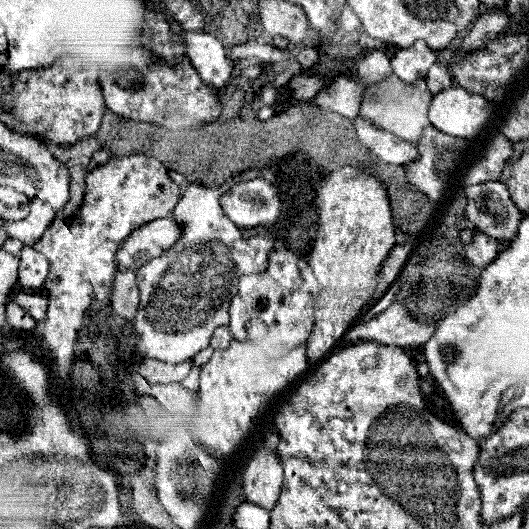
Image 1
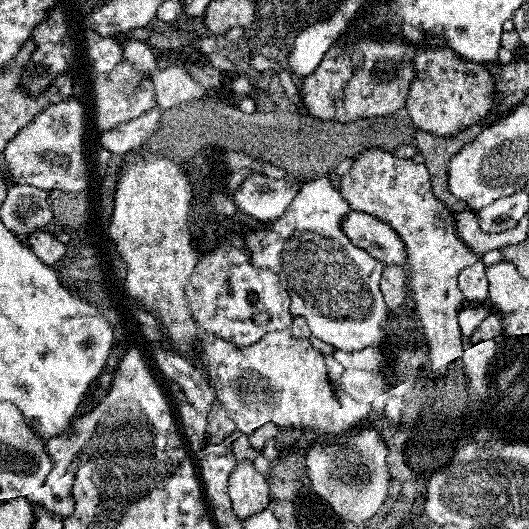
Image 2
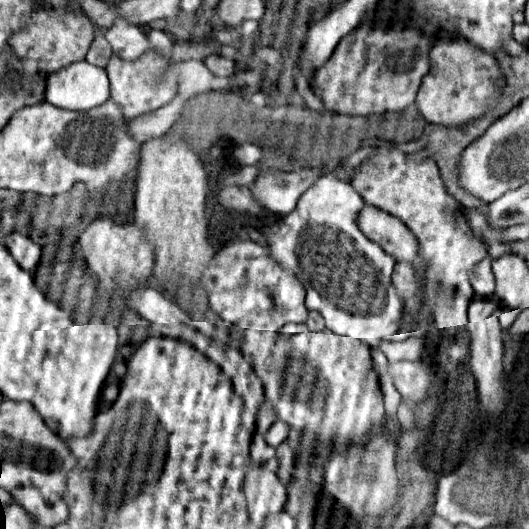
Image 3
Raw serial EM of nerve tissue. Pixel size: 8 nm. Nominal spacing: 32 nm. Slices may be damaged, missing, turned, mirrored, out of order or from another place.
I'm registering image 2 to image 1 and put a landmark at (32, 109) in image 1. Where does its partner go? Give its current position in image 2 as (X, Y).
(478, 105)

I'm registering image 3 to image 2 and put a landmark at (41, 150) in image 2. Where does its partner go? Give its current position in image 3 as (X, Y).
(18, 153)

